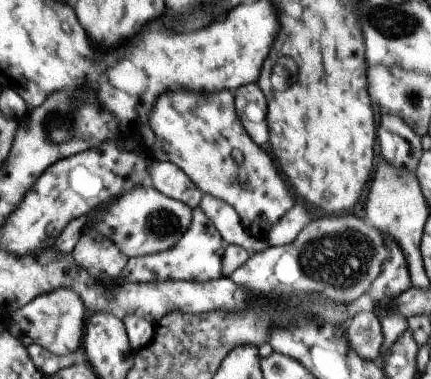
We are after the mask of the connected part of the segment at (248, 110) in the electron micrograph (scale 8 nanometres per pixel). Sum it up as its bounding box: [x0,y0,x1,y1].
[233,83,269,151]

